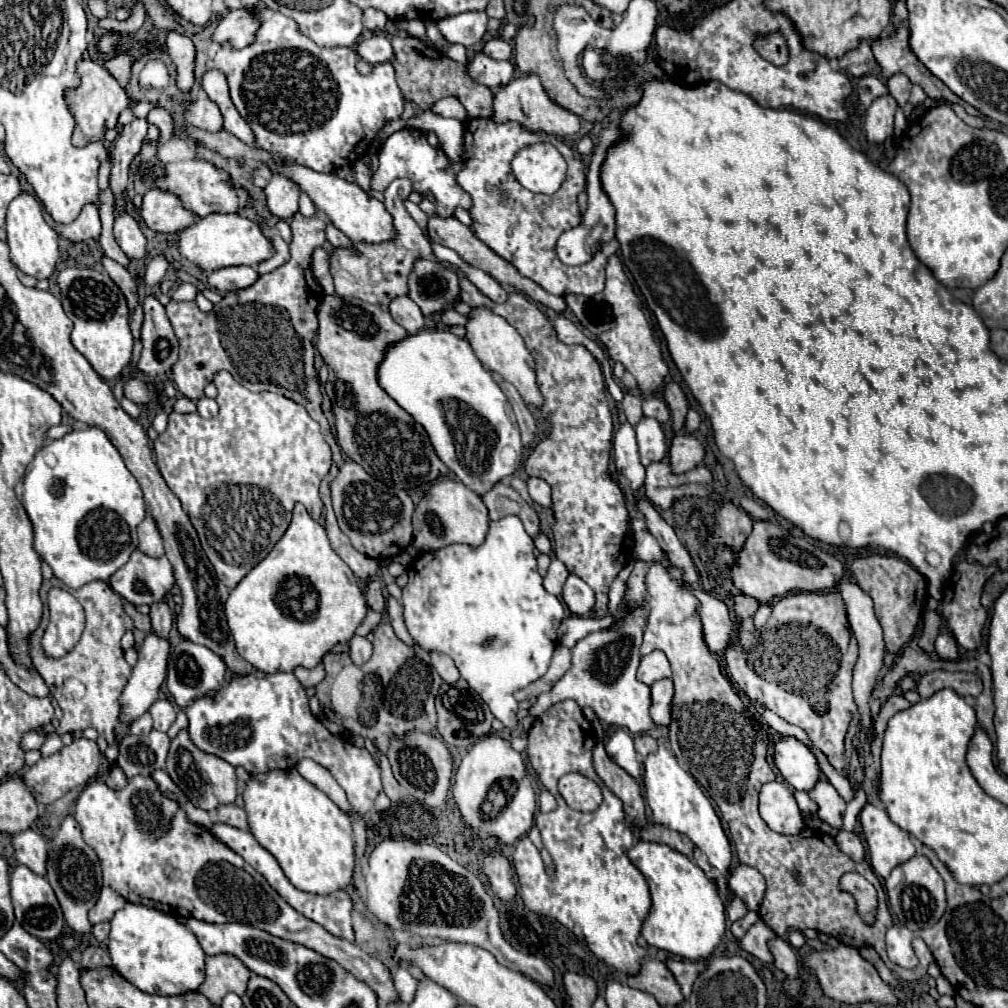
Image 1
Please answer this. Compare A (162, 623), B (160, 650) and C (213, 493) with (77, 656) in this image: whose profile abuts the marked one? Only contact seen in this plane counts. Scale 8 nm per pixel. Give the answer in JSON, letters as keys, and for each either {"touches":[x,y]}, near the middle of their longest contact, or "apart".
{"A":"apart","B":{"touches":[120,702]},"C":"apart"}

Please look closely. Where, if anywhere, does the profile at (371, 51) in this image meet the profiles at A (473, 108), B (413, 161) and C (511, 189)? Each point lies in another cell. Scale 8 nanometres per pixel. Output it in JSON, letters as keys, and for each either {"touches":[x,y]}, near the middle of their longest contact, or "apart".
{"A":{"touches":[392,48]},"B":"apart","C":"apart"}

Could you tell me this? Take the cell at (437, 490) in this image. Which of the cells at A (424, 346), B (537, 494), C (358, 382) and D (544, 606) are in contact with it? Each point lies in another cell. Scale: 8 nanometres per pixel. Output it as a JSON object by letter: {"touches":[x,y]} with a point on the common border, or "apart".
{"A":{"touches":[466,485]},"B":"apart","C":{"touches":[439,478]},"D":{"touches":[461,542]}}

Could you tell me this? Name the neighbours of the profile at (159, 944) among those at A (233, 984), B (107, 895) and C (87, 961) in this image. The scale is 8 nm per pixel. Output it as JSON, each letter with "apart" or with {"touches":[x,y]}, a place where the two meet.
{"A":{"touches":[204,973]},"B":{"touches":[118,909]},"C":{"touches":[109,956]}}

